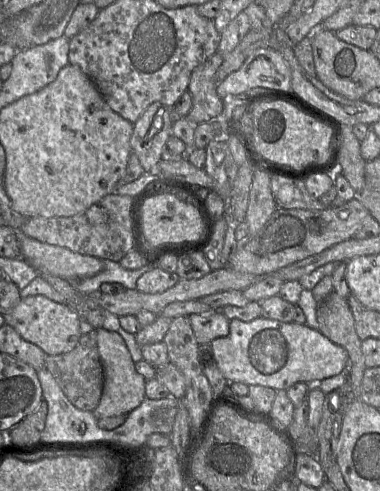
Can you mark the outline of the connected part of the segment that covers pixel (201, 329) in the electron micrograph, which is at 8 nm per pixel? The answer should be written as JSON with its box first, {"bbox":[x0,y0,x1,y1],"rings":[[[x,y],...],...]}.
{"bbox":[188,311,230,345],"rings":[[[221,311],[191,314],[188,318],[199,345],[229,334],[230,320]]]}

